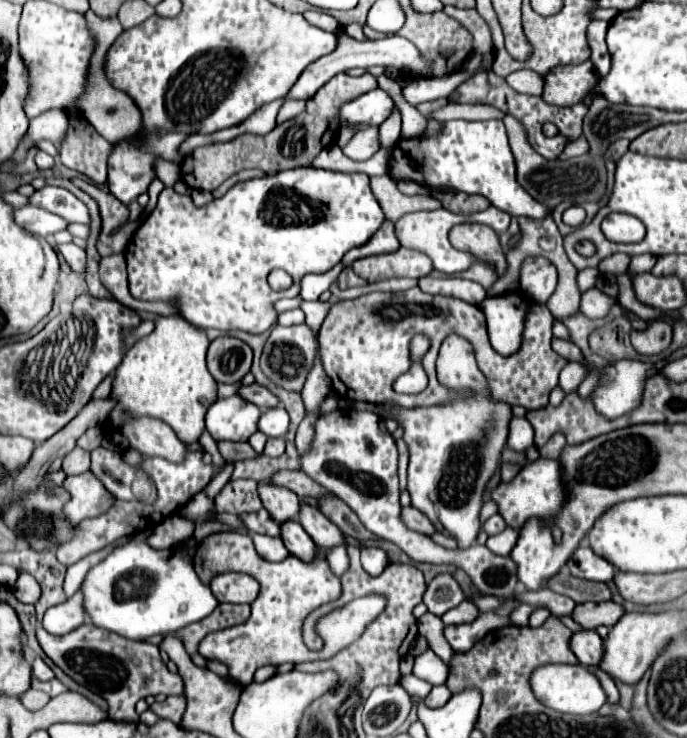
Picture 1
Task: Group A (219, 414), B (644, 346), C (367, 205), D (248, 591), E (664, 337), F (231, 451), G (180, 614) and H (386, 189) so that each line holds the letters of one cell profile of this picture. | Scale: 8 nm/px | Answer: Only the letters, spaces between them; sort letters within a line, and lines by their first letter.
A
B E
C
D
F
G
H

